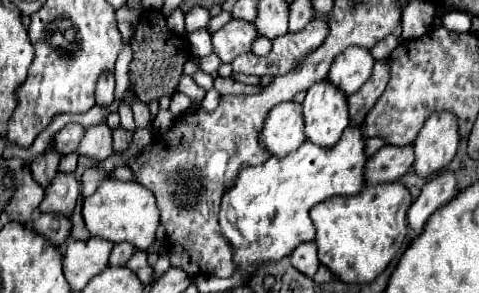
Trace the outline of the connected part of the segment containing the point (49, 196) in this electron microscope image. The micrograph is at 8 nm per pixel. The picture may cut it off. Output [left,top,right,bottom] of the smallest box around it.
[39,173,79,215]

